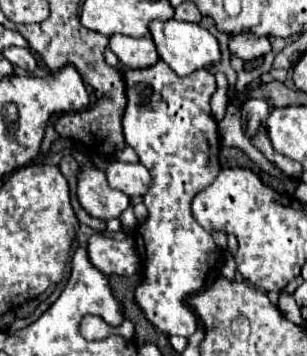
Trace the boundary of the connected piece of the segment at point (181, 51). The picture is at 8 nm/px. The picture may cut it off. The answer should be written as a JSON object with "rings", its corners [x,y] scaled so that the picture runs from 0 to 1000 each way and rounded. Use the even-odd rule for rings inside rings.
{"rings":[[[495,56],[482,67],[489,101],[508,124],[515,157],[580,208],[580,213],[612,213],[632,197],[671,191],[684,180],[704,180],[717,169],[717,135],[704,107],[658,73],[625,67],[625,62],[580,62],[580,56]]]}

